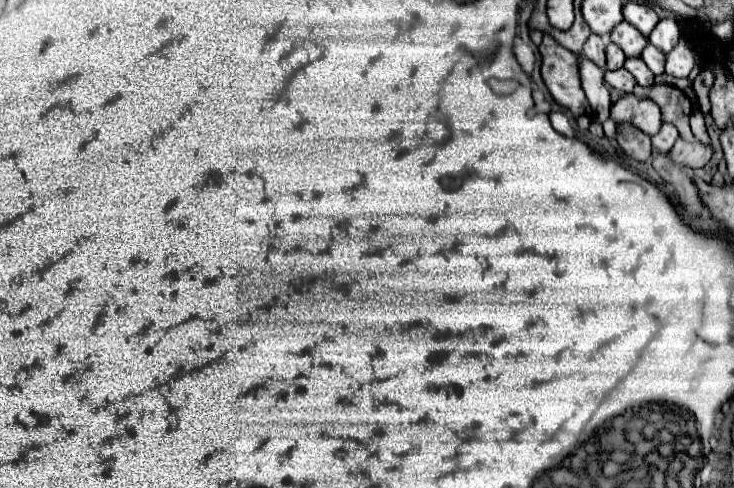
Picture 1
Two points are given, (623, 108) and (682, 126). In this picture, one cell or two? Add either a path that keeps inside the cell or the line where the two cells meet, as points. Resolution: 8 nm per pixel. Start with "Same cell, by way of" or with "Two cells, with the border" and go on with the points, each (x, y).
Two cells, with the border (633, 92), (637, 96), (652, 99), (652, 101), (655, 101), (658, 104), (658, 107), (660, 107), (661, 109), (661, 118), (663, 119), (663, 122)

